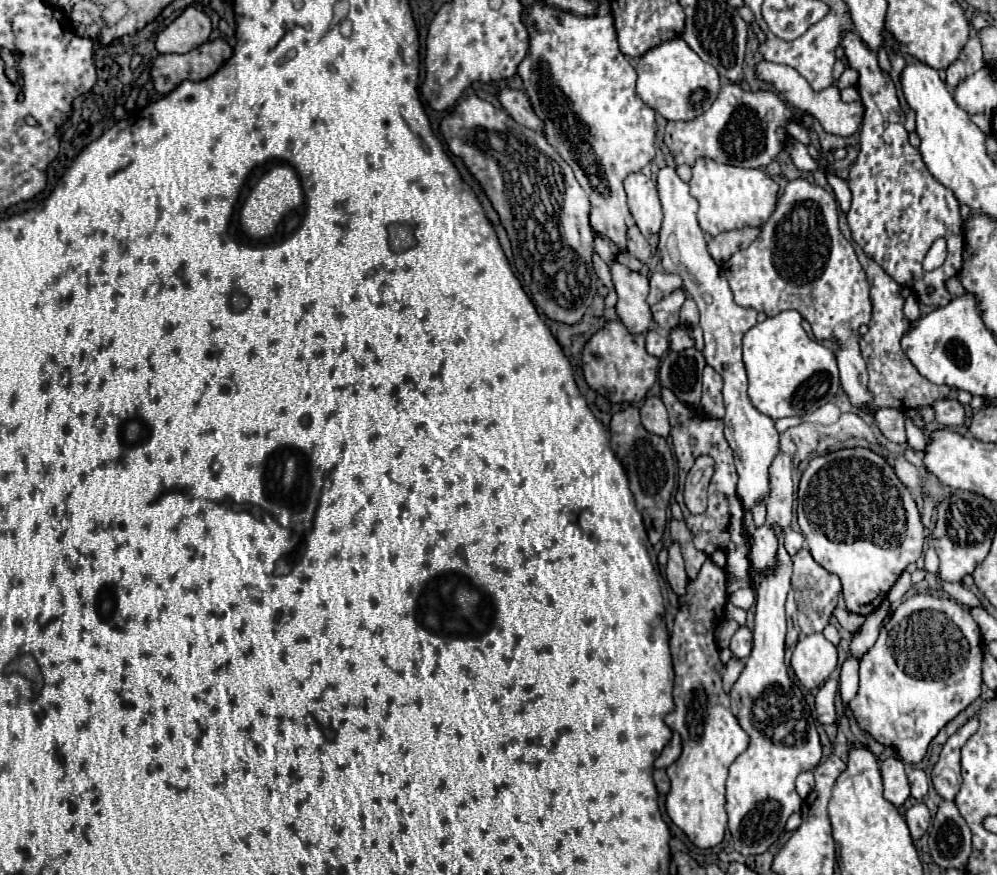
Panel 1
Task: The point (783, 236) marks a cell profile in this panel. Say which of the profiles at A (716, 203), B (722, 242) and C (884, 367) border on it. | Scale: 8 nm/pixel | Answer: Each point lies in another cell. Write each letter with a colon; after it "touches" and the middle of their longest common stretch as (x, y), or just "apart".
A: touches (771, 213)
B: touches (741, 249)
C: touches (866, 279)

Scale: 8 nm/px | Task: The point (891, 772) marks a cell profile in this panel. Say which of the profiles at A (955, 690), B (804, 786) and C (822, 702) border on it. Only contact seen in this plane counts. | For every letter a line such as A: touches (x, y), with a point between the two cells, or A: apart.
A: touches (903, 761)
B: apart
C: apart

